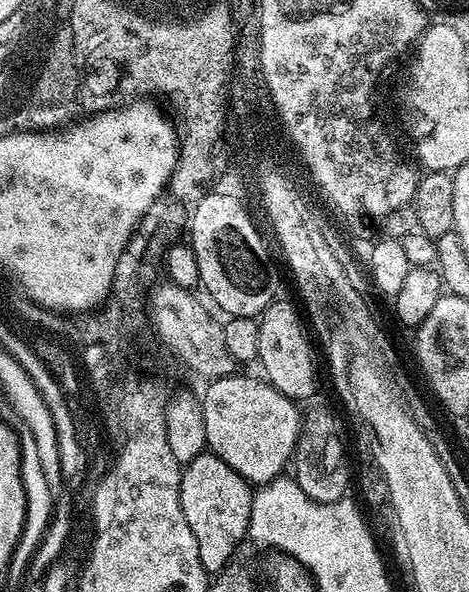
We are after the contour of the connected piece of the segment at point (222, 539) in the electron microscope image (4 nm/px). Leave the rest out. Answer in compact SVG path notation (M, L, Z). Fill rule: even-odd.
M209 451L196 455L196 459L185 462L180 483L180 503L184 511L184 519L188 519L188 527L192 527L192 535L196 535L196 547L200 547L200 563L204 563L207 574L218 575L230 564L238 544L247 540L252 515L252 499L254 489L250 482L239 473L232 471L224 459L220 459Z

